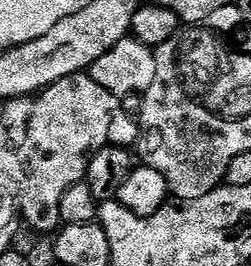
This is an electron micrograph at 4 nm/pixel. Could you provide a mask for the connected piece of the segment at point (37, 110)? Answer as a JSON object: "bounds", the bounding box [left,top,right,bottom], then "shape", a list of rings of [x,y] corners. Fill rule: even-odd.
{"bounds":[19,74,119,232],"shape":[[[88,74],[68,76],[51,87],[46,88],[33,100],[31,122],[27,126],[27,142],[25,143],[25,187],[19,209],[22,221],[26,220],[37,232],[53,232],[62,227],[59,214],[59,202],[63,202],[63,194],[71,190],[71,186],[82,183],[89,169],[91,158],[101,148],[109,144],[111,118],[119,110],[118,97],[112,92],[103,90],[99,82],[95,82]]]}

